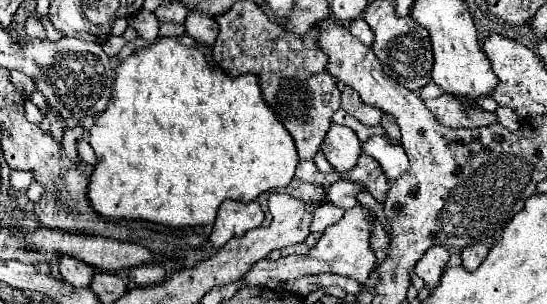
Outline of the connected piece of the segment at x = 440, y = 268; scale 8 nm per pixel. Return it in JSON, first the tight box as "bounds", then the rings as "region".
{"bounds":[414,246,450,288],"region":[[[432,246],[416,264],[414,272],[426,282],[426,286],[436,288],[440,284],[440,276],[444,272],[444,266],[448,262],[450,254],[446,246]]]}

